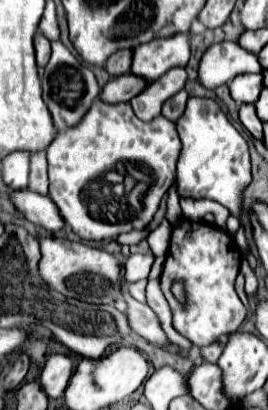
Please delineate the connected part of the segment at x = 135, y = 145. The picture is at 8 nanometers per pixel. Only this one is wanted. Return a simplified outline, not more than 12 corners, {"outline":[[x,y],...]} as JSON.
{"outline":[[94,99],[48,149],[50,199],[90,241],[144,229],[176,177],[162,115]]}

